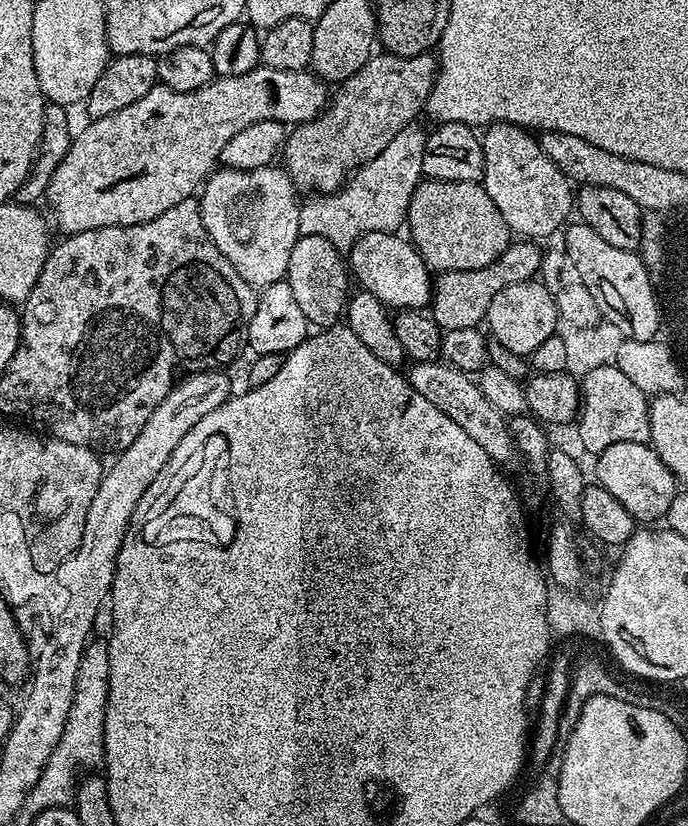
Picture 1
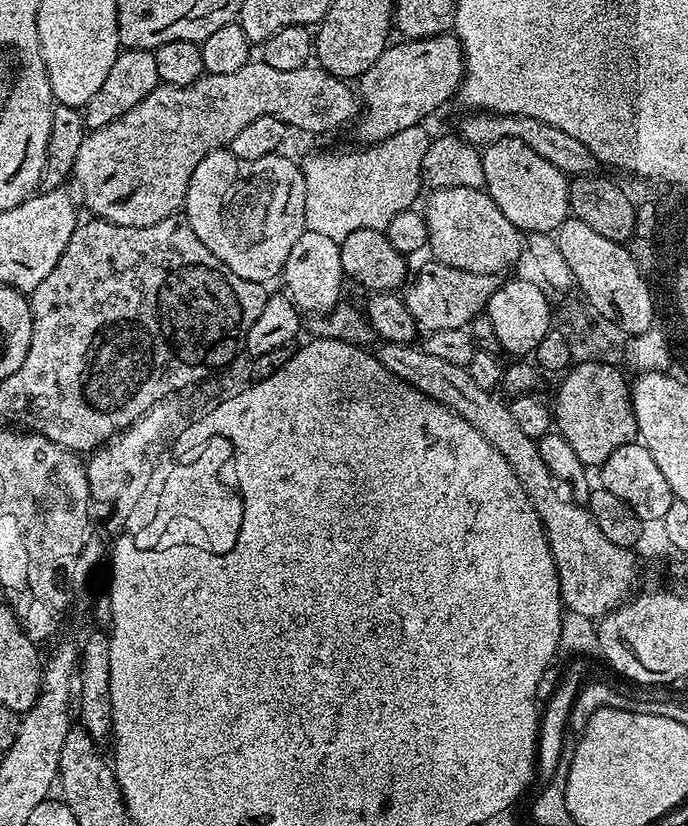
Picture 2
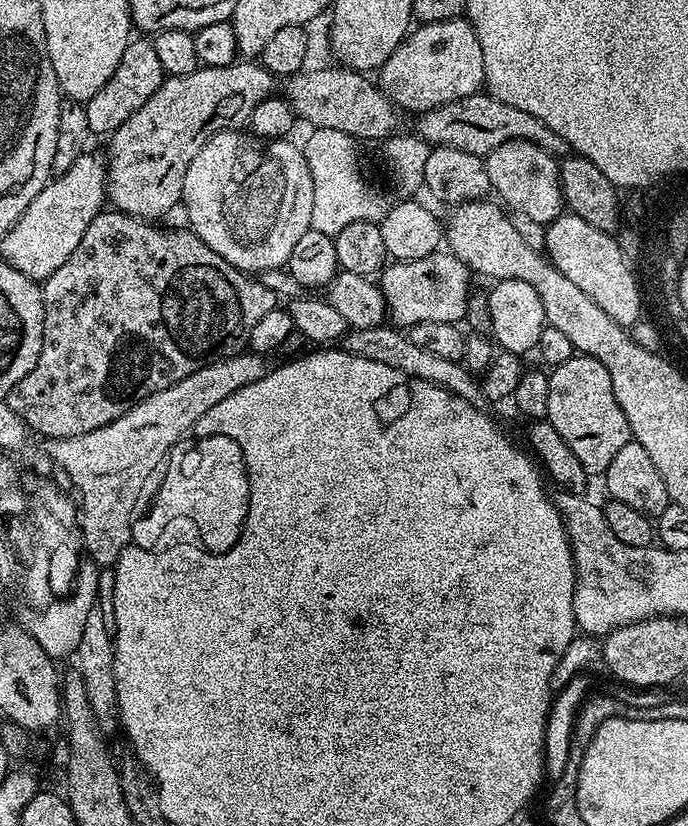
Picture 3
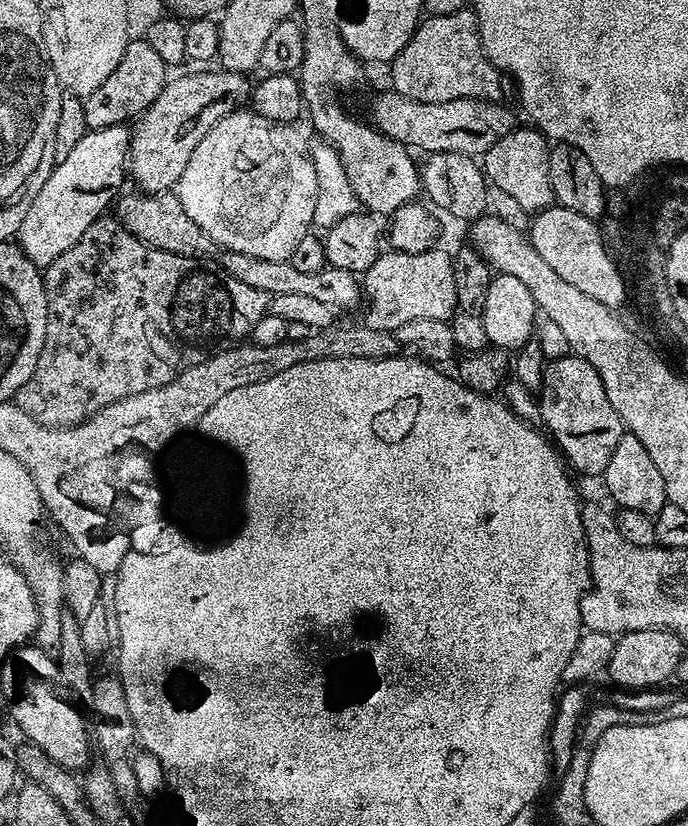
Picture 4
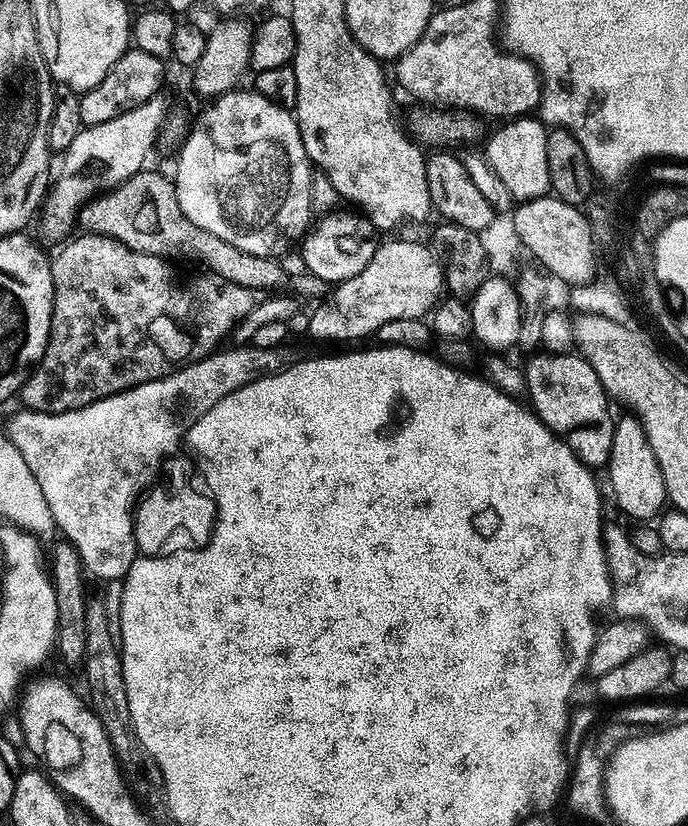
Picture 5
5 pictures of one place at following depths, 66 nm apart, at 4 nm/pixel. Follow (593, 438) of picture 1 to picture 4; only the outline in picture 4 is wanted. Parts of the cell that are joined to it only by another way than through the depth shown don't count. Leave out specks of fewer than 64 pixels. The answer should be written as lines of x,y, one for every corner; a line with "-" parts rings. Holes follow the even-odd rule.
575,354
547,361
538,401
543,427
562,453
563,459
570,465
571,471
581,472
584,476
603,477
606,466
610,466
610,458
614,455
614,446
618,446
618,442
626,434
626,429
614,406
610,406
610,398
606,398
606,386
602,386
598,370
594,370
590,362

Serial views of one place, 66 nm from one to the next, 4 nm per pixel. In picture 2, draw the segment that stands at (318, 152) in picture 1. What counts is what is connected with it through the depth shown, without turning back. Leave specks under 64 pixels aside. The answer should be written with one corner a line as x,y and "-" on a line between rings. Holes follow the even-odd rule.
455,35
399,43
389,43
378,62
358,78
362,115
355,128
365,145
377,144
400,130
427,121
431,112
438,111
451,96
453,99
459,93
460,84
464,81
464,51

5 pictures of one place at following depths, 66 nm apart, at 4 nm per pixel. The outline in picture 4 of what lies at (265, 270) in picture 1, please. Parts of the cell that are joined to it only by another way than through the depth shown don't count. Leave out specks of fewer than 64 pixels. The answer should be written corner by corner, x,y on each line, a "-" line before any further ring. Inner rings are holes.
237,110
219,120
194,146
178,185
186,214
221,249
270,262
291,261
298,242
313,231
318,185
309,145
290,124
271,124
251,110

